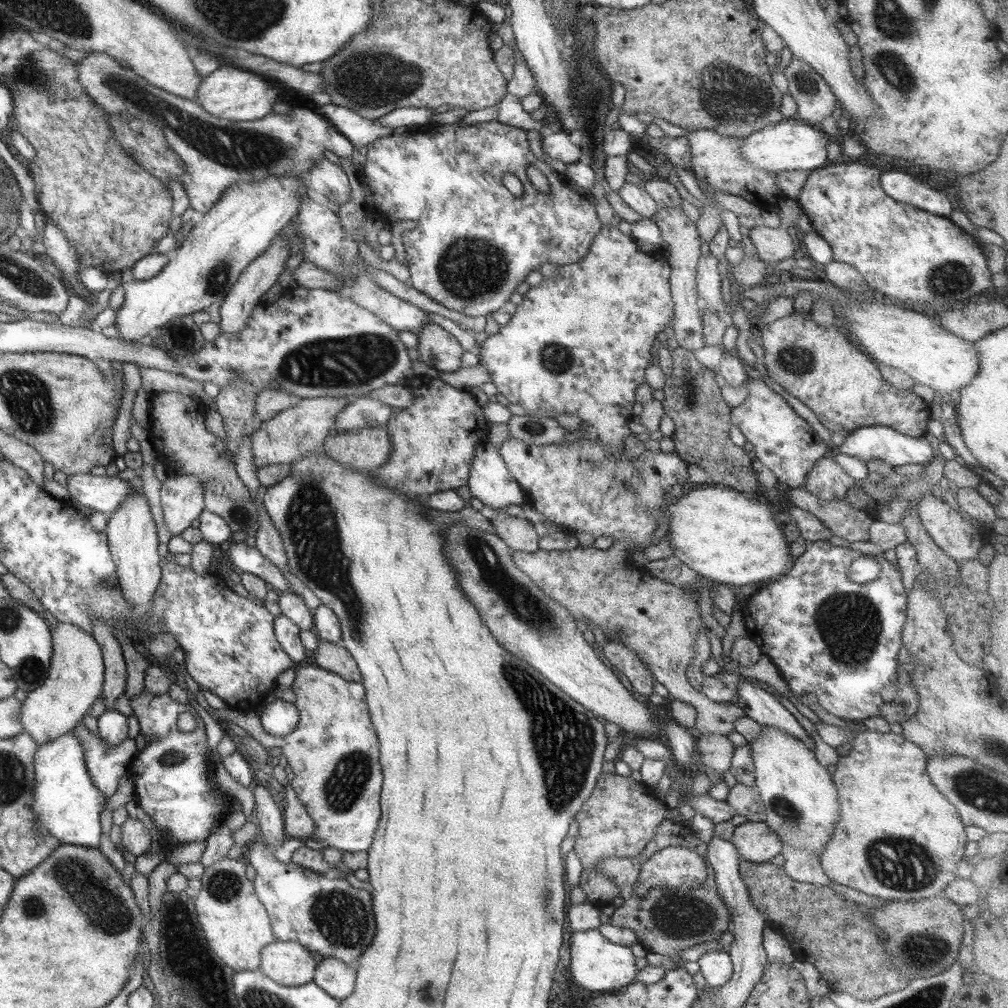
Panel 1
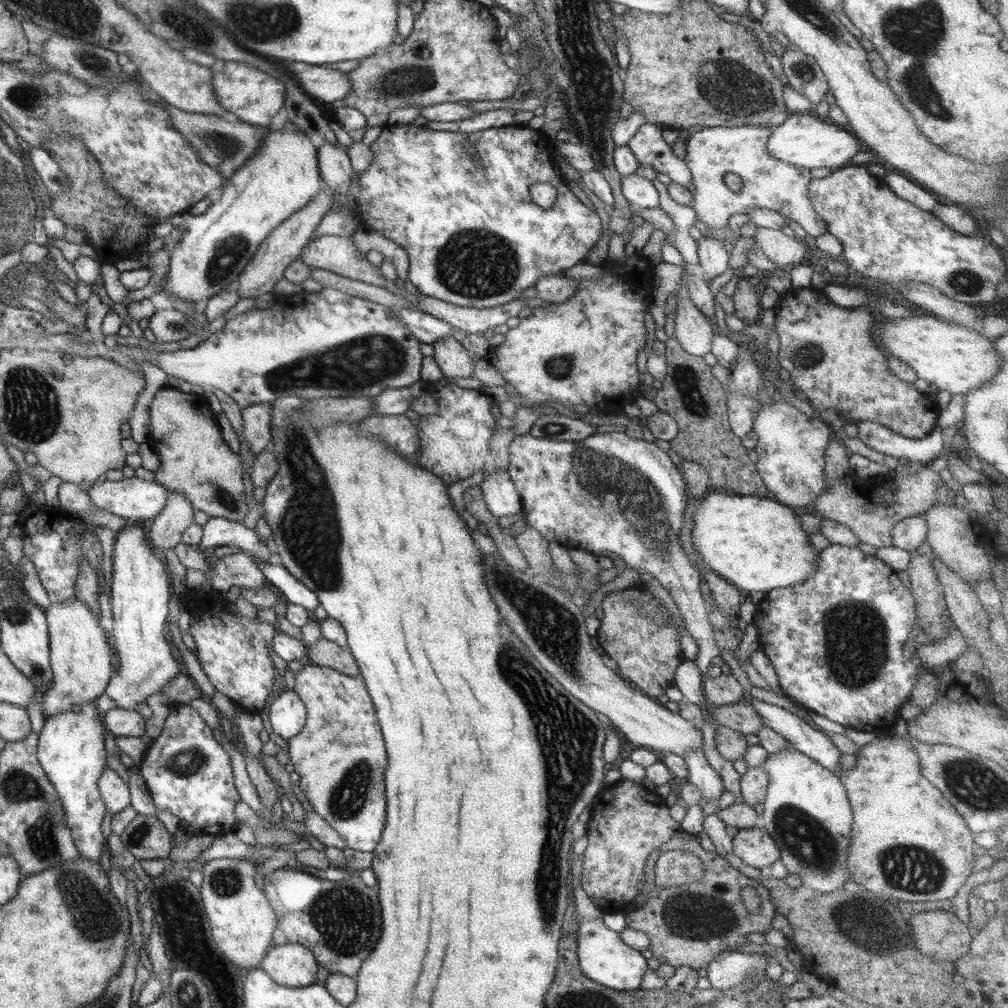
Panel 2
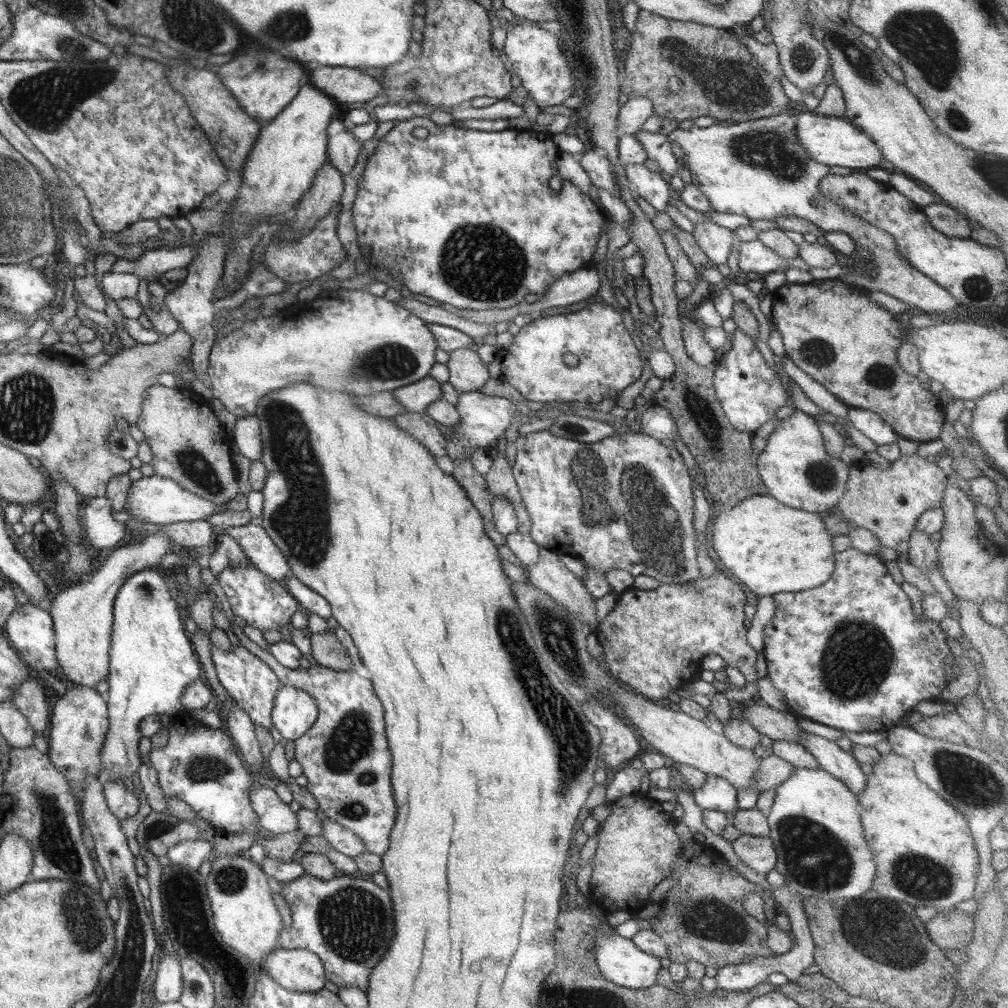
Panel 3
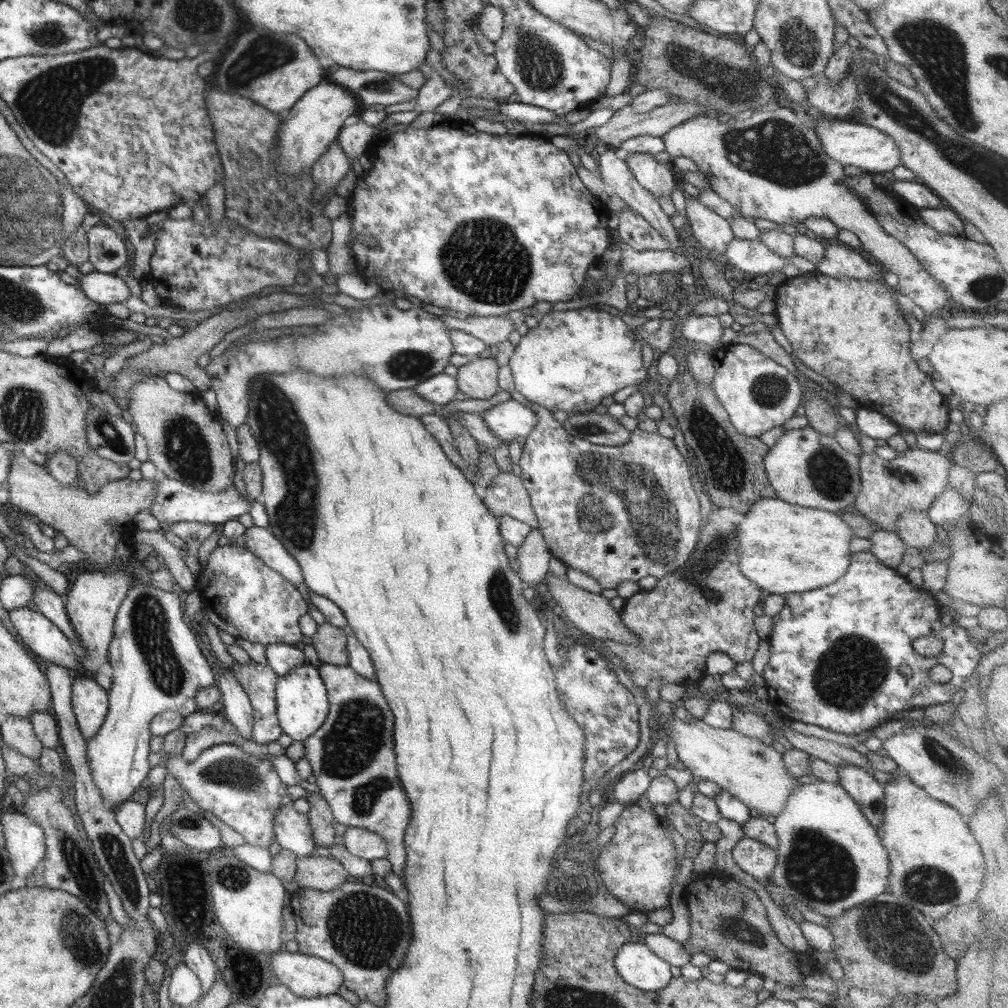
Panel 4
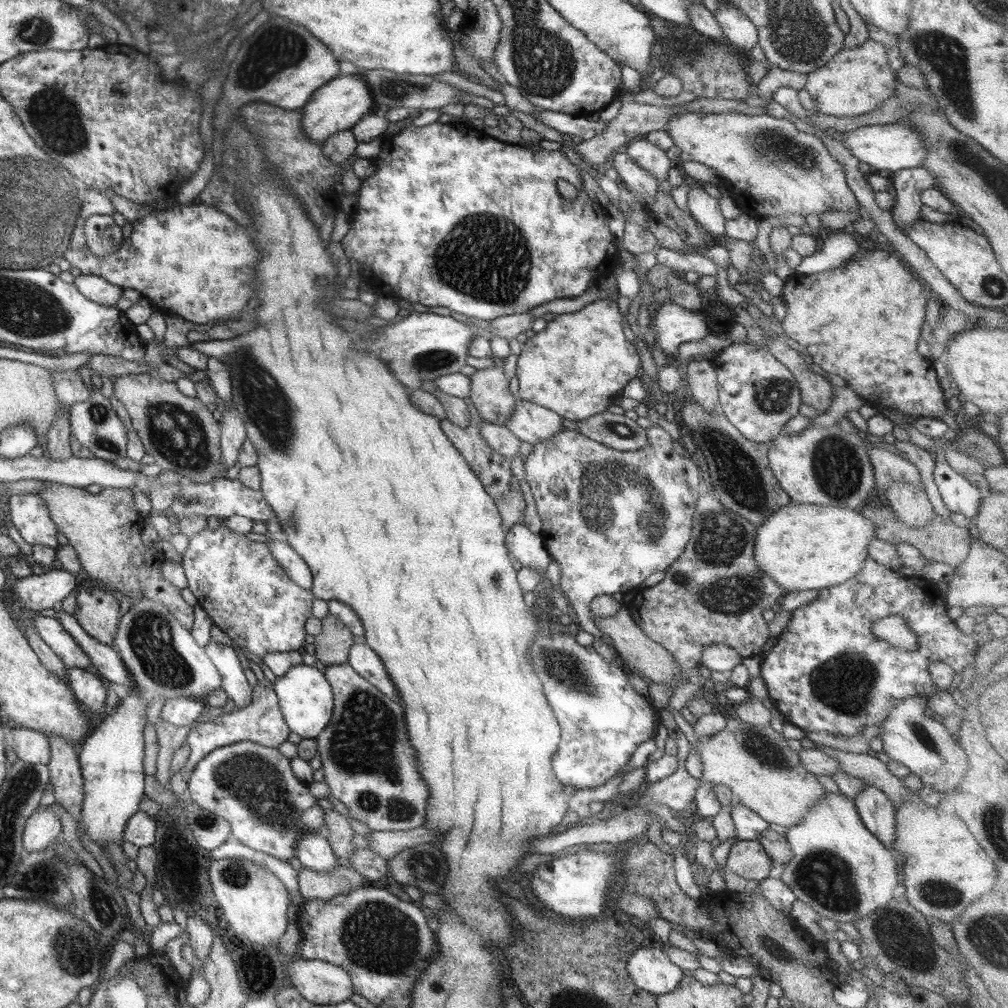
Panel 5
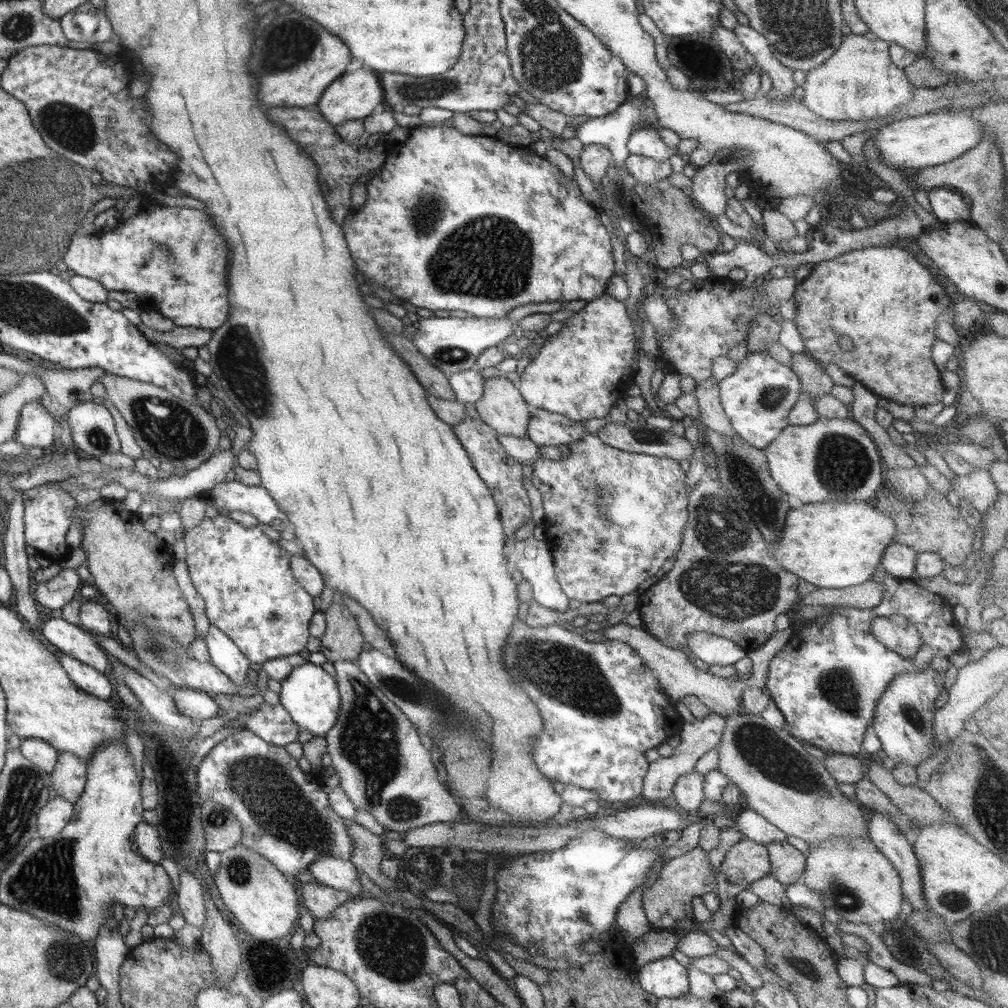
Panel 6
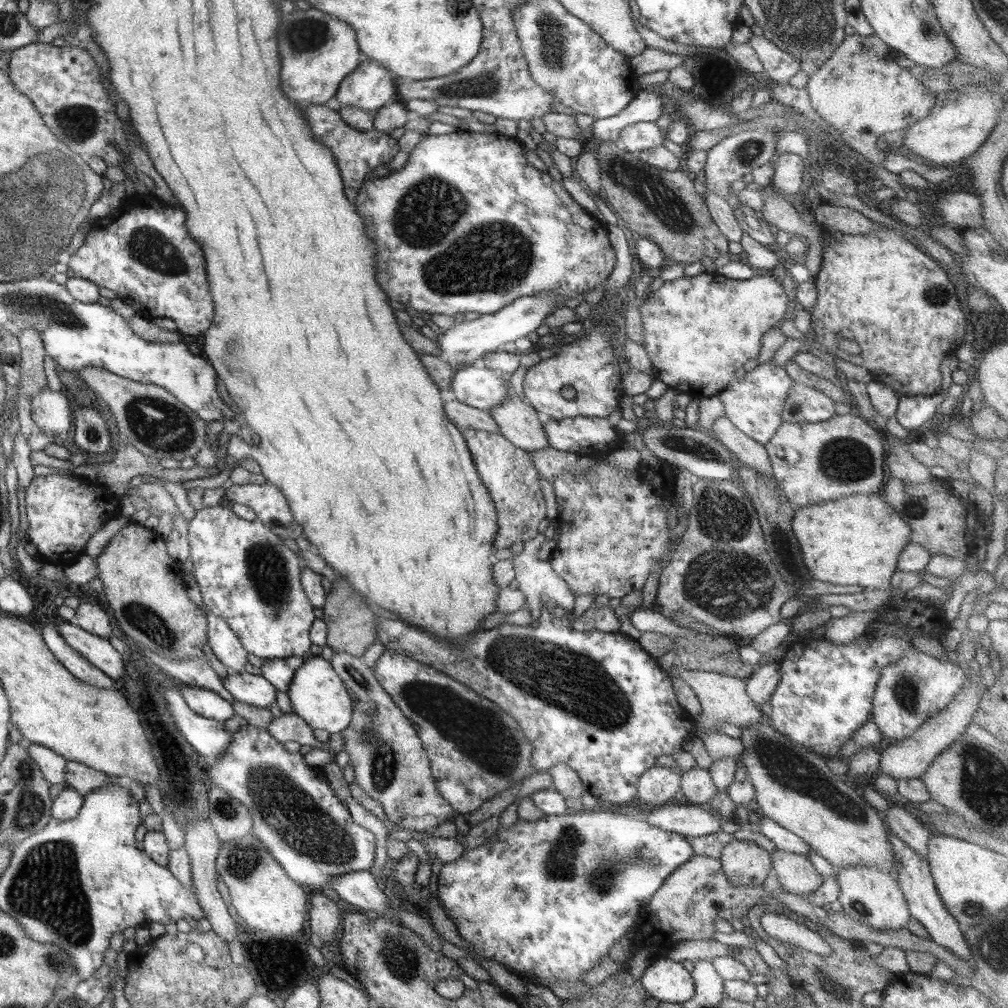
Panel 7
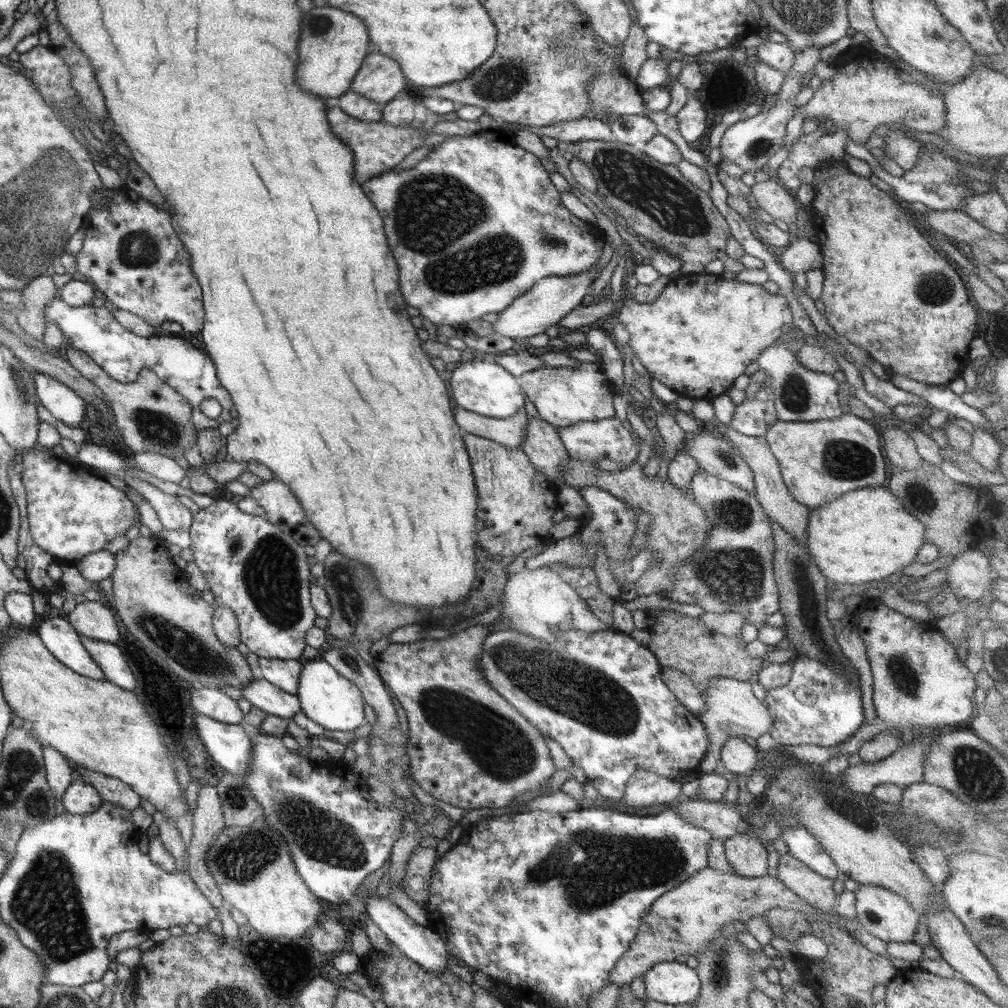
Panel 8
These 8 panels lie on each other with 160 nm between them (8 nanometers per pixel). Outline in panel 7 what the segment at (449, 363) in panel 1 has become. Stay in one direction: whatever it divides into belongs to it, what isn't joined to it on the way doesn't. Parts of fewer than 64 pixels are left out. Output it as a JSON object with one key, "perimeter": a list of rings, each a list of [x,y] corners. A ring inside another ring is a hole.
{"perimeter":[[[512,391],[498,406],[489,410],[500,435],[514,446],[530,451],[540,451],[550,447],[544,433],[544,417]]]}

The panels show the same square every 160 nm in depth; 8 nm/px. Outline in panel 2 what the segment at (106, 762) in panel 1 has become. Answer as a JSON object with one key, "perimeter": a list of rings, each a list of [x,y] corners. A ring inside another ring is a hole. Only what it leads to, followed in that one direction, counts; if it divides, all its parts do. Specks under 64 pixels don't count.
{"perimeter":[[[106,768],[100,779],[101,797],[110,814],[118,814],[131,805],[129,784],[126,784],[114,770]]]}

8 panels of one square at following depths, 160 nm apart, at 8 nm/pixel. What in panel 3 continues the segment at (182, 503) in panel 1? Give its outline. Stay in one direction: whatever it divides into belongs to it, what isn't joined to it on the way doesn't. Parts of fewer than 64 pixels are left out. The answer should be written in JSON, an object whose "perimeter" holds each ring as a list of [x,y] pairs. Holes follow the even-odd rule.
{"perimeter":[[[163,531],[150,533],[138,544],[114,549],[100,570],[92,572],[90,580],[74,582],[51,599],[48,611],[56,631],[57,660],[74,686],[96,688],[109,675],[113,602],[121,584],[134,572],[158,566],[162,557],[175,549],[171,538]]]}

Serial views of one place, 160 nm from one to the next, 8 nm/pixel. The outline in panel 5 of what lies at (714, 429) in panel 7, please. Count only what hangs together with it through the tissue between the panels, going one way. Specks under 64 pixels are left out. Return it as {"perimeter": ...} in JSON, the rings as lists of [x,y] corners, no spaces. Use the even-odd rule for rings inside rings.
{"perimeter":[[[703,357],[689,359],[685,367],[688,392],[691,398],[700,403],[700,406],[703,406],[707,411],[721,412],[715,367]]]}

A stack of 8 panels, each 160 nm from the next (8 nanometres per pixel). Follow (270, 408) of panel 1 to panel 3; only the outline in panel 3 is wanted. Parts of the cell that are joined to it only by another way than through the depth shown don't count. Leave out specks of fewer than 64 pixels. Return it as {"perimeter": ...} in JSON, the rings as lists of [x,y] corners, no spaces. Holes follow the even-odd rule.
{"perimeter":[[[243,416],[237,418],[234,436],[232,436],[232,446],[240,451],[242,456],[246,456],[251,461],[260,461],[263,455],[262,428],[258,424],[257,416]]]}

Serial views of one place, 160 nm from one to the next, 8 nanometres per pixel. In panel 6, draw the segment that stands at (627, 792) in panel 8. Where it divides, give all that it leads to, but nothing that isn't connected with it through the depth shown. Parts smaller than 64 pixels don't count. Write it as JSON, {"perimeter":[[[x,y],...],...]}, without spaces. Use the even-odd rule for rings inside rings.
{"perimeter":[[[710,713],[701,719],[695,719],[691,723],[682,724],[678,730],[681,743],[673,750],[673,754],[668,757],[660,757],[656,762],[650,763],[643,781],[642,796],[648,801],[663,801],[672,794],[672,787],[676,780],[687,773],[695,770],[697,760],[702,758],[709,750],[717,748],[720,744],[722,733],[725,731],[727,720],[716,713]]]}

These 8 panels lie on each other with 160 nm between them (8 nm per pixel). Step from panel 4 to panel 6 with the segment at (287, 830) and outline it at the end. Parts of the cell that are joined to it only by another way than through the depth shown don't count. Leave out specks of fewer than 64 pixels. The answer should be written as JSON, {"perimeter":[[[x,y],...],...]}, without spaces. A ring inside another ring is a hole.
{"perimeter":[[[323,856],[314,860],[307,868],[317,881],[332,888],[348,891],[351,898],[361,898],[362,887],[358,879],[357,868],[343,858]]]}

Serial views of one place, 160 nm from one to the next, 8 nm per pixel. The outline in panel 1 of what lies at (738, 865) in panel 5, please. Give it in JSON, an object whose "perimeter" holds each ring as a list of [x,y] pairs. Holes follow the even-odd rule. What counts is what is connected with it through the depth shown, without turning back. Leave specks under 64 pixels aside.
{"perimeter":[[[747,821],[734,830],[730,843],[742,859],[753,863],[770,863],[781,852],[784,843],[764,821]]]}

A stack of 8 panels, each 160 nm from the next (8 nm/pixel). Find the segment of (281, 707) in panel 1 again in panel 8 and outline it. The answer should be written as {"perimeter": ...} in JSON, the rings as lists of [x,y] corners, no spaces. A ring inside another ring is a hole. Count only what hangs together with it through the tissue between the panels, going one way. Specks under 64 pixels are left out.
{"perimeter":[[[320,656],[311,660],[303,660],[303,667],[299,676],[297,693],[301,711],[320,724],[326,730],[342,730],[352,732],[367,722],[364,717],[363,693]]]}

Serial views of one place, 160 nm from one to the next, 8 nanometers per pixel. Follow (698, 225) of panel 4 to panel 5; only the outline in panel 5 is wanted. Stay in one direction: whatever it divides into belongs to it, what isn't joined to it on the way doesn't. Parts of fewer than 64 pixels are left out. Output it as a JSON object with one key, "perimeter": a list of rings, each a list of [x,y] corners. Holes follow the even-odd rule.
{"perimeter":[[[701,187],[690,189],[687,194],[686,210],[718,241],[725,234],[724,218],[718,199],[711,197]]]}

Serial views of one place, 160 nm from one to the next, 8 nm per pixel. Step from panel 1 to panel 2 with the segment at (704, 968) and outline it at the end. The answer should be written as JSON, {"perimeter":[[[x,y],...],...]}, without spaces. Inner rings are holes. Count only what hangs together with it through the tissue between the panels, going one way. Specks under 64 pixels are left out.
{"perimeter":[[[732,950],[718,953],[710,959],[705,969],[711,987],[723,991],[765,973],[766,965],[765,954],[746,954]]]}

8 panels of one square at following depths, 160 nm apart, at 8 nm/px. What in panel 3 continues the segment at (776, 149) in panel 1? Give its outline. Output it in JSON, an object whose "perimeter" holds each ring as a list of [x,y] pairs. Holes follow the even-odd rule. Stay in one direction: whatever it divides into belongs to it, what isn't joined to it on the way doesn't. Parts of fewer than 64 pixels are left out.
{"perimeter":[[[796,109],[795,126],[797,142],[816,161],[826,166],[845,166],[866,172],[866,168],[878,168],[880,172],[880,161],[883,159],[878,145],[860,128],[856,128],[845,118],[817,115],[812,111]]]}

